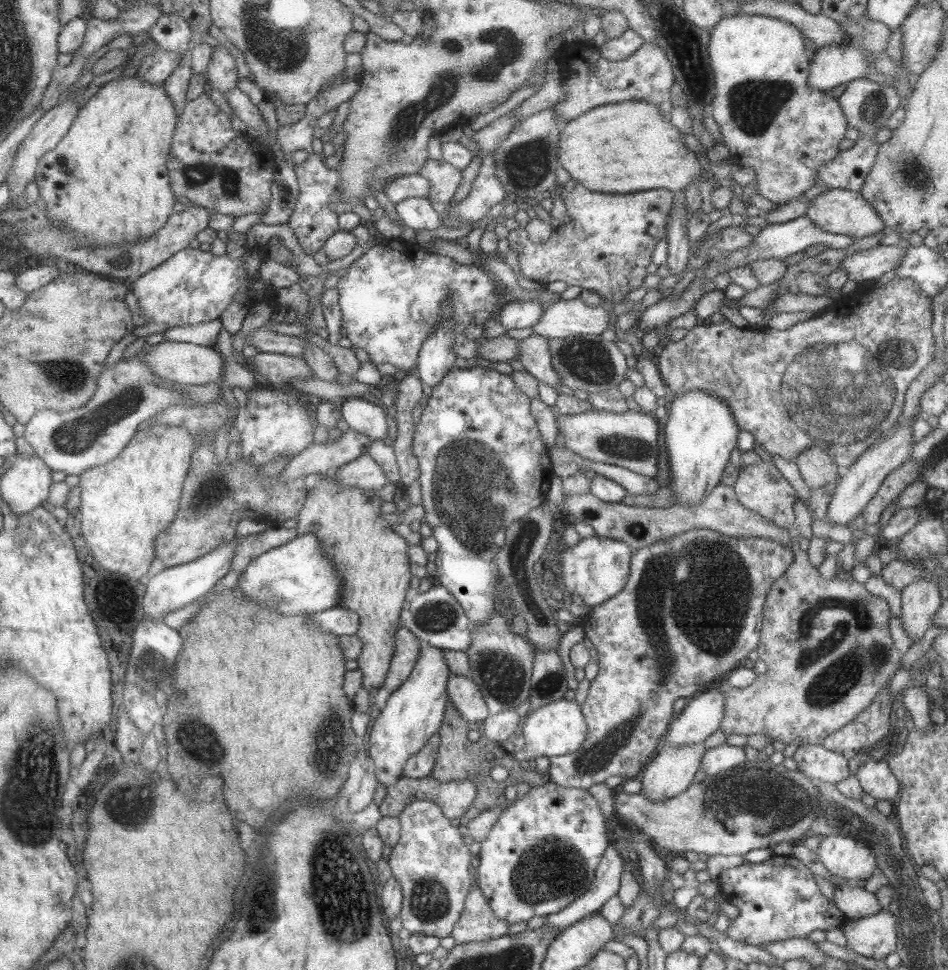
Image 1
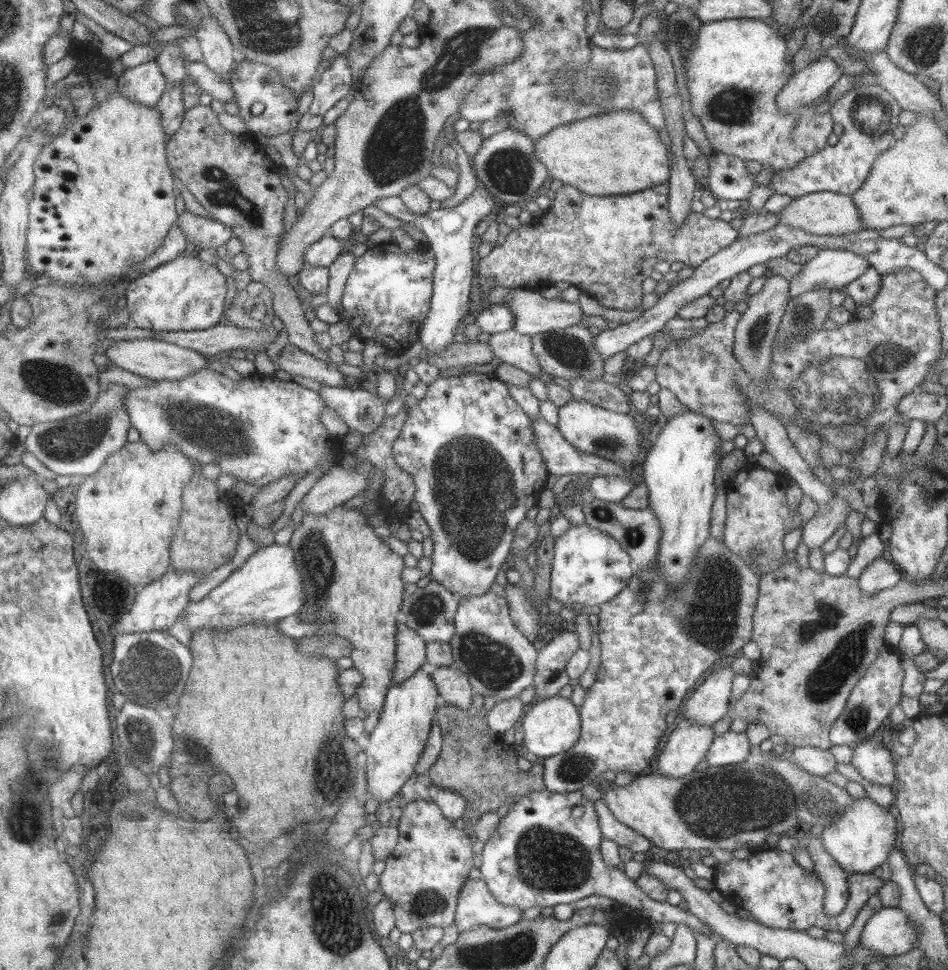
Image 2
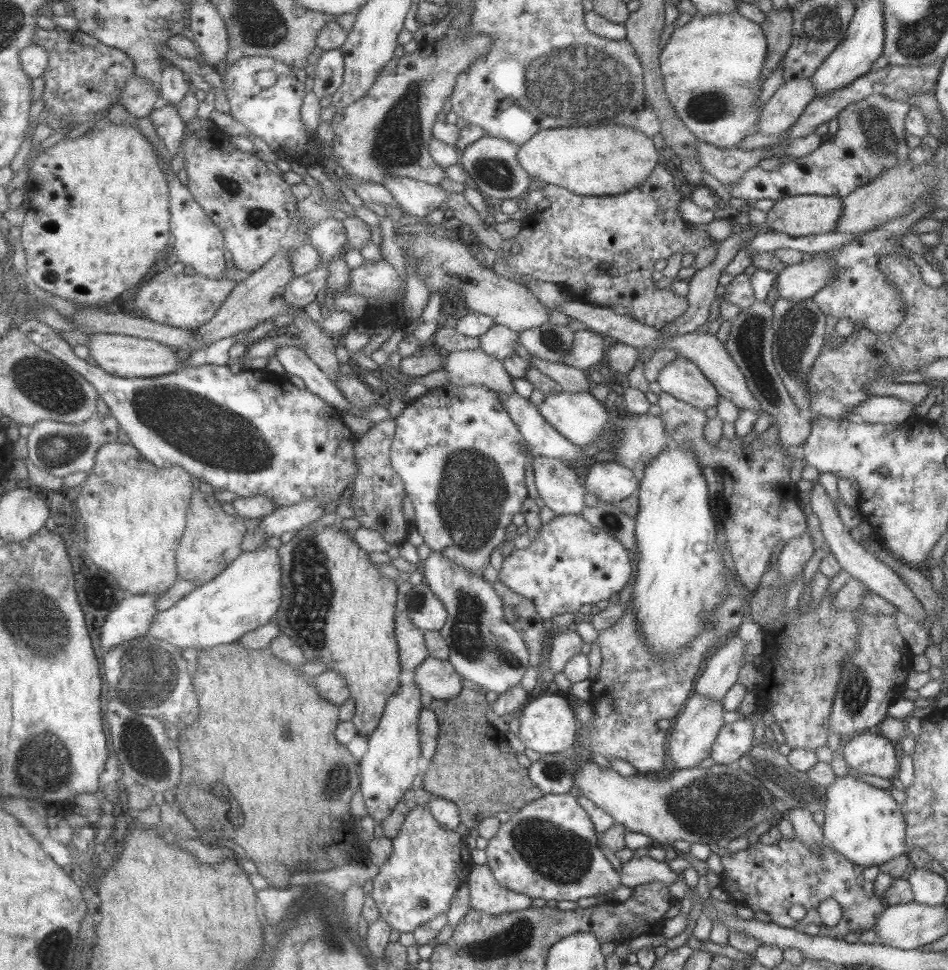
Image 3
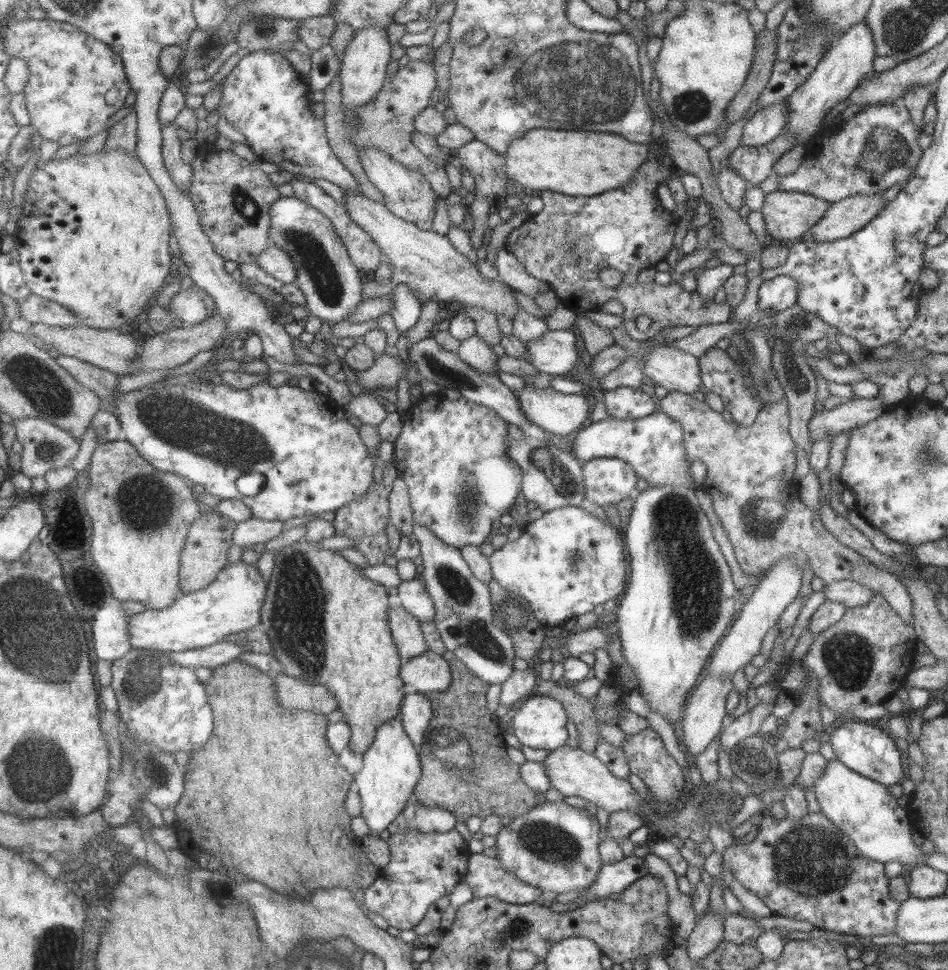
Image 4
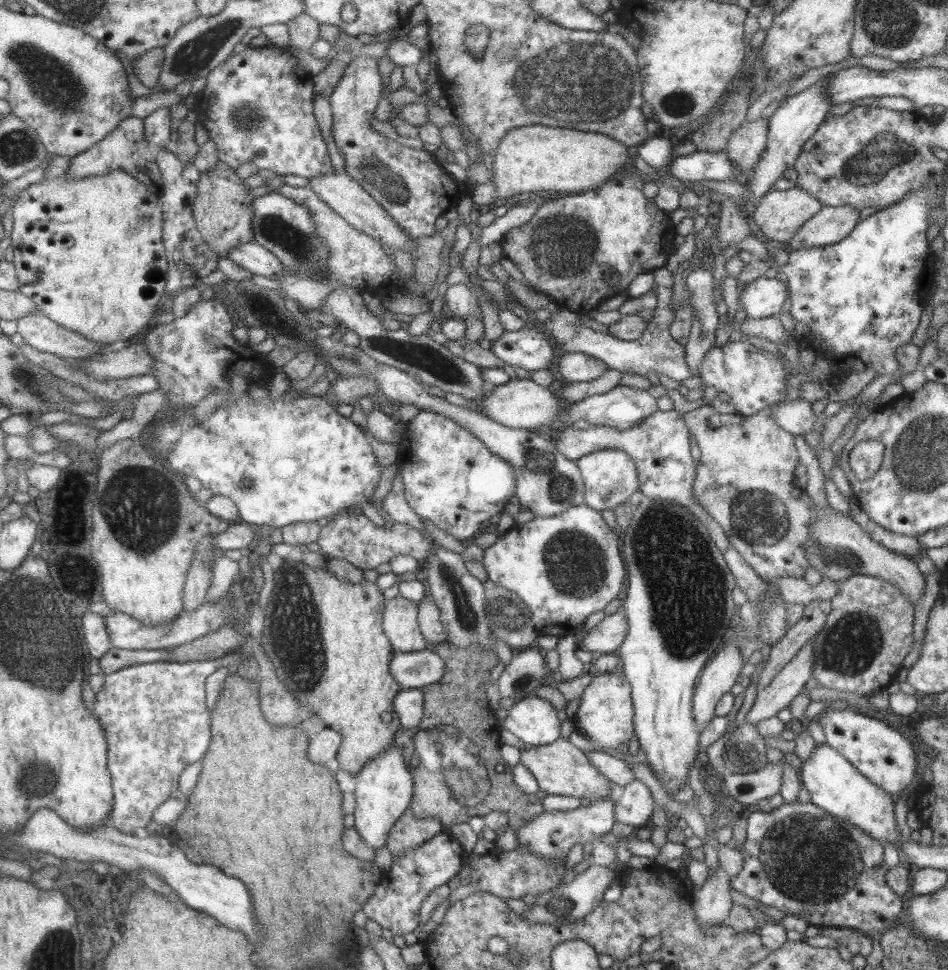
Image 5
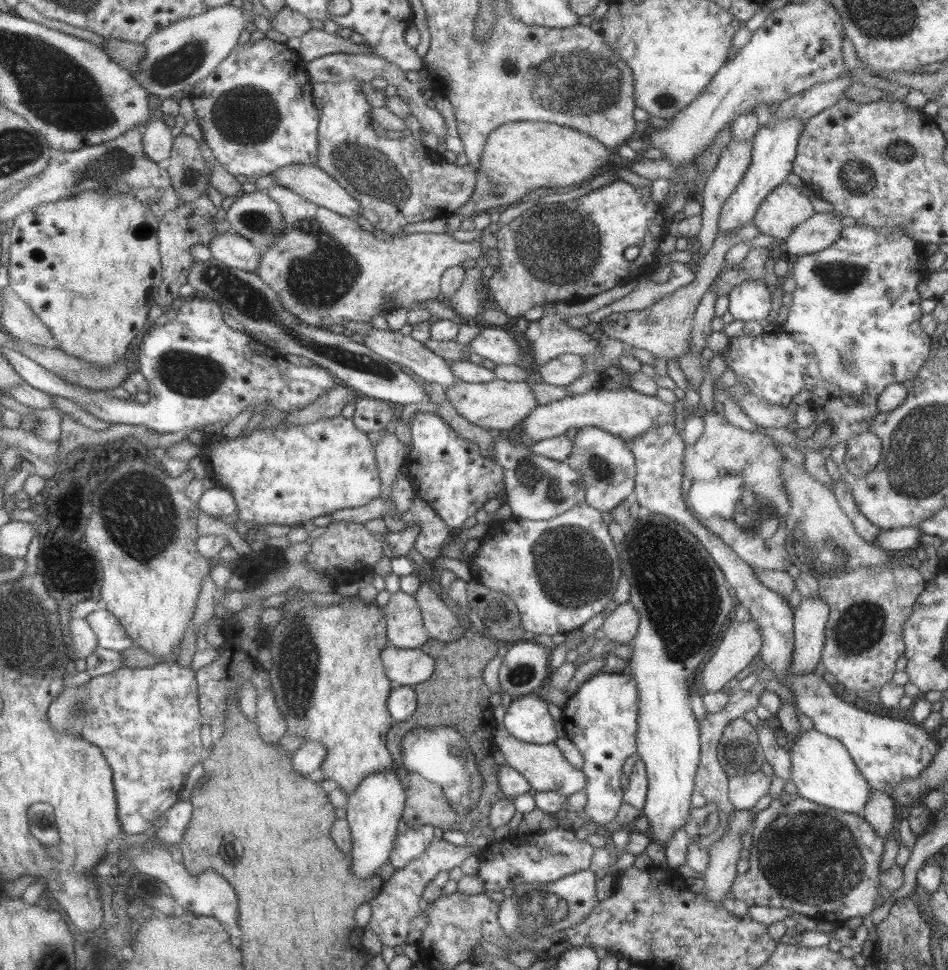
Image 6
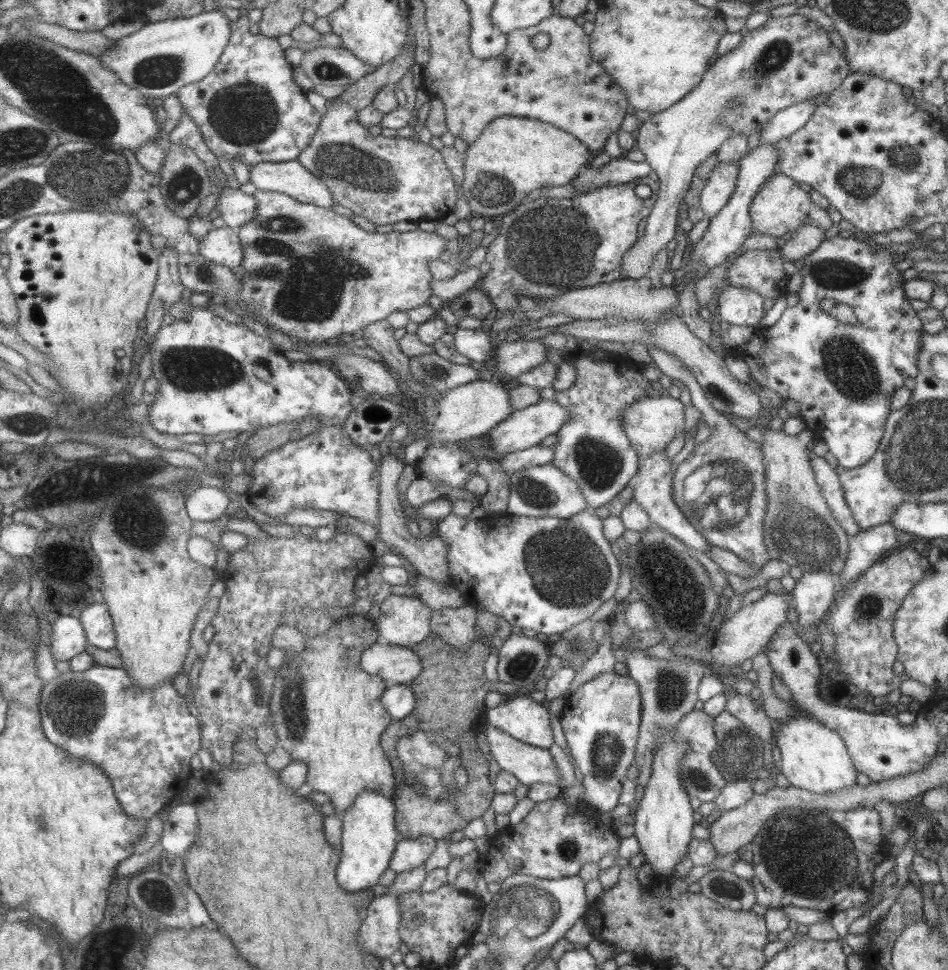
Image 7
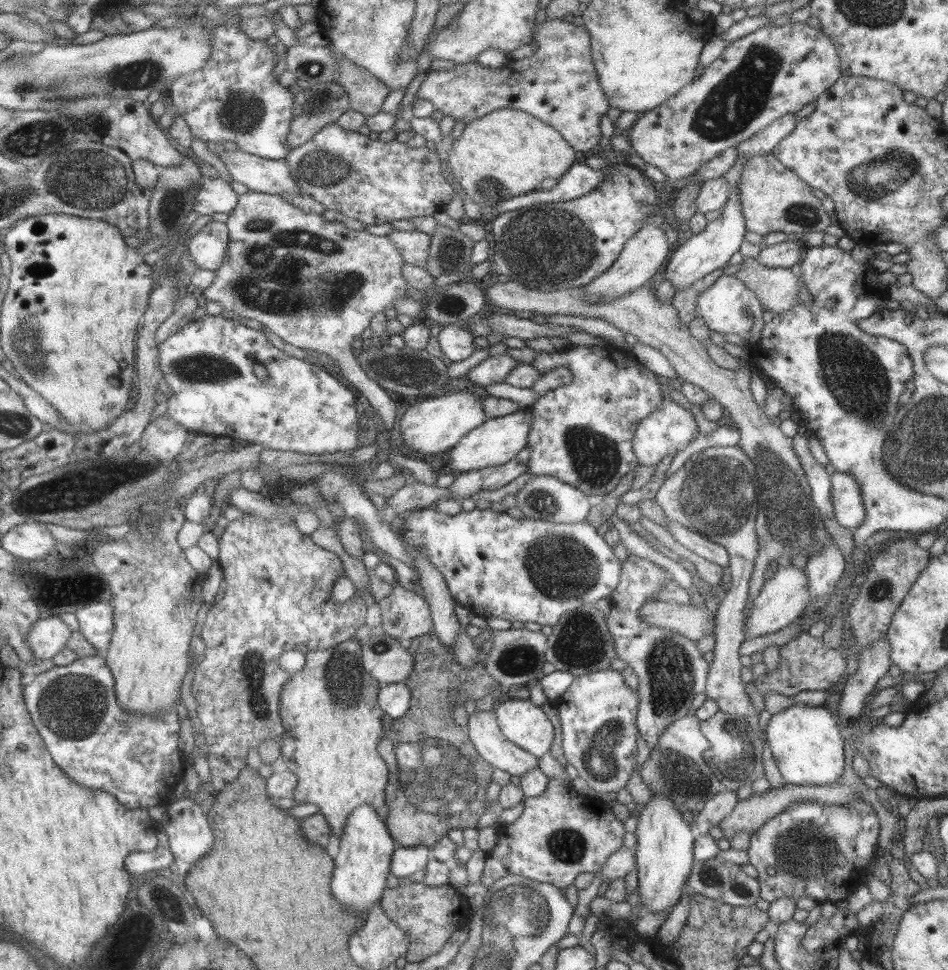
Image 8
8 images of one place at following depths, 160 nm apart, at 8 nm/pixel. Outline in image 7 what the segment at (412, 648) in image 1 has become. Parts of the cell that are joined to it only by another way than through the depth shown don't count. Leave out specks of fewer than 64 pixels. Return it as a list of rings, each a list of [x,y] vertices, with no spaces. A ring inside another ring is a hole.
[[[388,595],[379,605],[379,618],[375,621],[381,641],[397,646],[410,647],[419,644],[431,633],[431,610],[415,596]]]

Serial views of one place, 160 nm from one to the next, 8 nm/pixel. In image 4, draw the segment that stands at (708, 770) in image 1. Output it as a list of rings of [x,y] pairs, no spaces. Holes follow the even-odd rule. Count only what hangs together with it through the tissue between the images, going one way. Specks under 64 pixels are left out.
[[[752,701],[746,713],[730,722],[725,722],[719,736],[719,751],[726,751],[730,754],[735,748],[737,742],[741,742],[747,736],[753,736],[759,731],[759,725],[769,714],[774,706],[774,702],[763,703],[761,701]]]

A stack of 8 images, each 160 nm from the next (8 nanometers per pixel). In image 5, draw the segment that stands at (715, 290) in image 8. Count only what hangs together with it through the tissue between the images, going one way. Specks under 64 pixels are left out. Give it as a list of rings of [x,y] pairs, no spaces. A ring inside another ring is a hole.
[[[760,277],[747,283],[738,294],[738,306],[741,306],[746,318],[767,318],[779,316],[787,305],[786,282],[778,278]]]

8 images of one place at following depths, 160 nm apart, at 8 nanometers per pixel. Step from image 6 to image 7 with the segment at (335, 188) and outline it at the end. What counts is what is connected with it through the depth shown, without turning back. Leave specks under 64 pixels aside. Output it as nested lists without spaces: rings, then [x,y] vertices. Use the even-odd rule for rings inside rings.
[[[259,162],[248,167],[249,181],[262,192],[277,192],[292,197],[297,202],[329,209],[335,205],[331,193],[321,180],[297,162]]]

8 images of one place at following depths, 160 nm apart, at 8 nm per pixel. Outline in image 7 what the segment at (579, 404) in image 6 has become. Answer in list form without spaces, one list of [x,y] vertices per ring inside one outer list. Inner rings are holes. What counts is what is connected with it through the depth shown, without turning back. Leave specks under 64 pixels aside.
[[[665,392],[656,398],[644,396],[641,400],[632,402],[621,411],[621,420],[631,448],[640,458],[664,450],[675,434],[685,433],[683,405],[679,399],[672,398]],[[541,399],[536,404],[531,404],[522,410],[515,410],[505,418],[497,422],[491,430],[486,432],[491,443],[491,456],[503,457],[510,452],[523,450],[538,444],[545,436],[559,430],[561,423],[569,418],[567,409],[557,405],[552,399]]]

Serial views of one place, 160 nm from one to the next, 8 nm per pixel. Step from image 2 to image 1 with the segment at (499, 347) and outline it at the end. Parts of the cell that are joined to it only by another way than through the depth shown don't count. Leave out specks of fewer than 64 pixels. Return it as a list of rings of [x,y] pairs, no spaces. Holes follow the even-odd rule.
[[[532,334],[518,340],[518,360],[533,379],[538,383],[545,383],[557,388],[561,383],[557,373],[551,366],[549,353],[547,352],[547,338]]]

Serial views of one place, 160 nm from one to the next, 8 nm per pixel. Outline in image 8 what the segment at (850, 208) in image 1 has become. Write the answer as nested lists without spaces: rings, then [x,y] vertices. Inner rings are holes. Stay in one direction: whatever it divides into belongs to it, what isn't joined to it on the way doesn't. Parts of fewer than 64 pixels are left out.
[[[773,154],[749,157],[736,184],[746,232],[760,235],[786,232],[798,238],[809,232],[823,231],[830,225],[829,214],[821,207],[820,200],[813,196],[811,188],[791,170],[785,169]]]

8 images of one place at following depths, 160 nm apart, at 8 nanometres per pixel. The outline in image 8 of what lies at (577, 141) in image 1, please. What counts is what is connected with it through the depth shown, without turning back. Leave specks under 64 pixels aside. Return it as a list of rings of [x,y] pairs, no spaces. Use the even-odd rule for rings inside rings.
[[[515,109],[492,110],[469,122],[446,150],[454,180],[481,209],[495,208],[505,198],[540,189],[543,180],[559,179],[576,162],[575,151],[557,130]]]

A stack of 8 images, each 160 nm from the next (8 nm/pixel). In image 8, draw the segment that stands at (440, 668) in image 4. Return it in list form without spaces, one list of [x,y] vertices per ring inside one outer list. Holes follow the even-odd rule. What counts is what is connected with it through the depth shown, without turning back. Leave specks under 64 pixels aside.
[[[379,630],[359,640],[363,669],[381,685],[402,683],[413,672],[412,656],[405,644]]]

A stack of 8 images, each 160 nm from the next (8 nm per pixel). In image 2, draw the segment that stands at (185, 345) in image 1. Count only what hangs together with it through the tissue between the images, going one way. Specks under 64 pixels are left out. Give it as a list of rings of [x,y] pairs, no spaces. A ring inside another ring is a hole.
[[[155,338],[116,341],[106,350],[106,356],[116,367],[152,381],[183,378],[200,368],[207,367],[210,362],[203,354]]]

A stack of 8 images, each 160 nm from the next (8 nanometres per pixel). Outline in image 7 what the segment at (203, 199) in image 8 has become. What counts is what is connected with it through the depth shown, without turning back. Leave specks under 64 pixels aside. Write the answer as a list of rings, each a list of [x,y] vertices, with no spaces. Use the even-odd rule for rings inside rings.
[[[223,188],[217,196],[217,212],[224,224],[237,230],[244,222],[255,217],[255,199],[239,189]]]

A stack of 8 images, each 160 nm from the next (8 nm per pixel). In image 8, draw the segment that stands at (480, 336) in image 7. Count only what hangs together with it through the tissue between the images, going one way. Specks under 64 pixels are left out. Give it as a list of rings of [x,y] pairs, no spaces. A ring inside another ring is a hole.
[[[458,324],[440,326],[436,339],[443,356],[453,362],[467,358],[474,351],[474,337]]]

